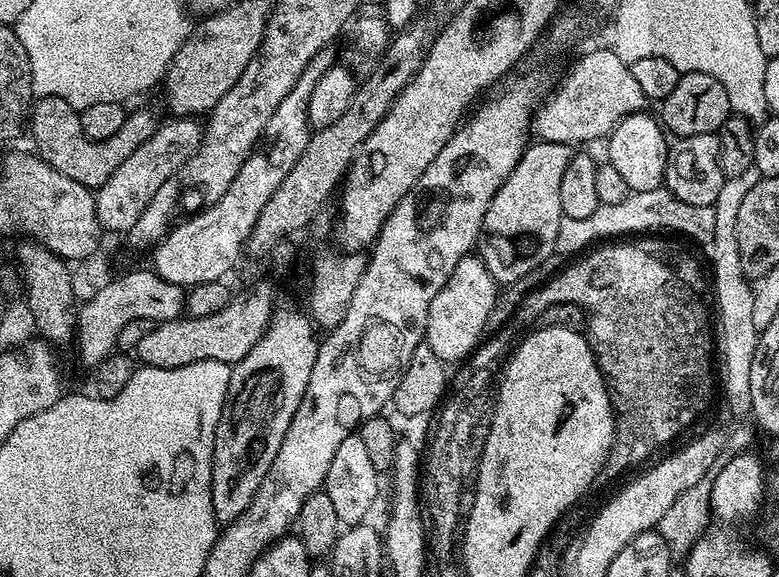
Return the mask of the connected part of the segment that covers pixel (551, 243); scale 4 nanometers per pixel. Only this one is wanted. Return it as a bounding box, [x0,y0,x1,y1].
[484,140,574,286]

